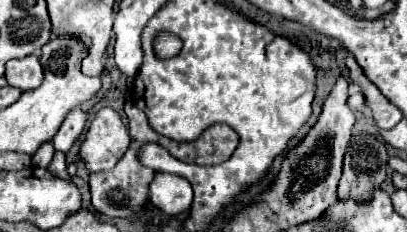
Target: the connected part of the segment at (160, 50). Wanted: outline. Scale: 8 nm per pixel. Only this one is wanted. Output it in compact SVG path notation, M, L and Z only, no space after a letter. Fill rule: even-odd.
M157 33L153 39L153 51L159 59L171 59L181 51L181 39L173 37L173 33Z

